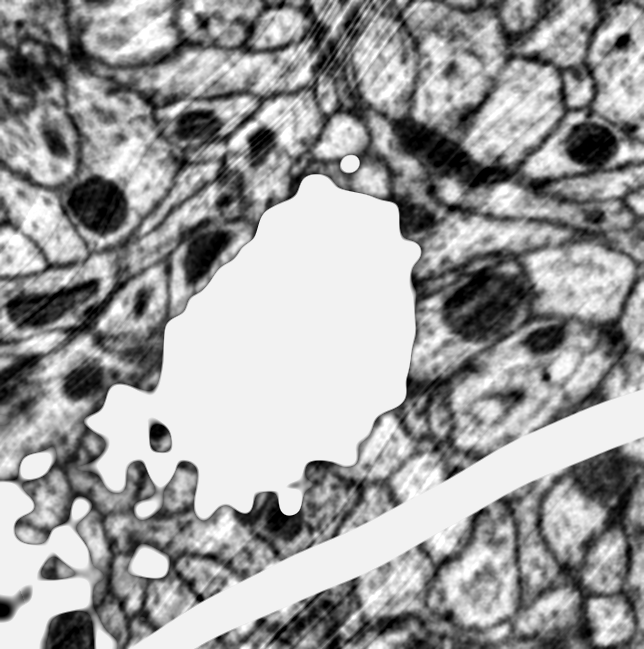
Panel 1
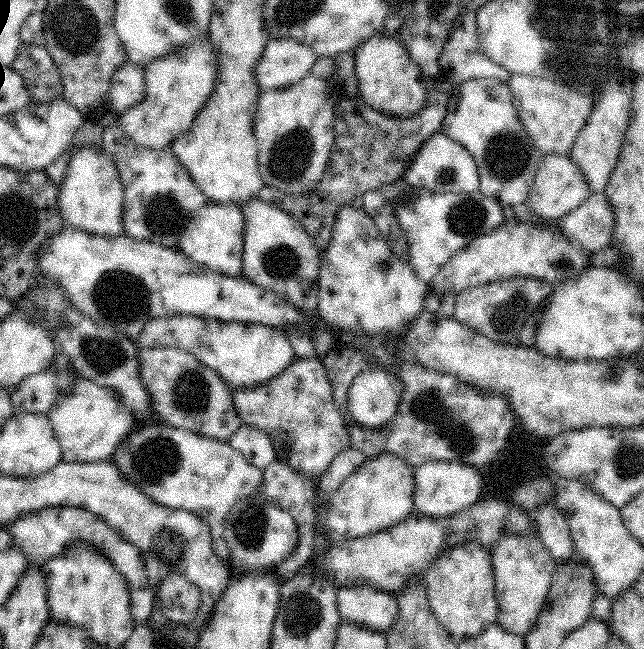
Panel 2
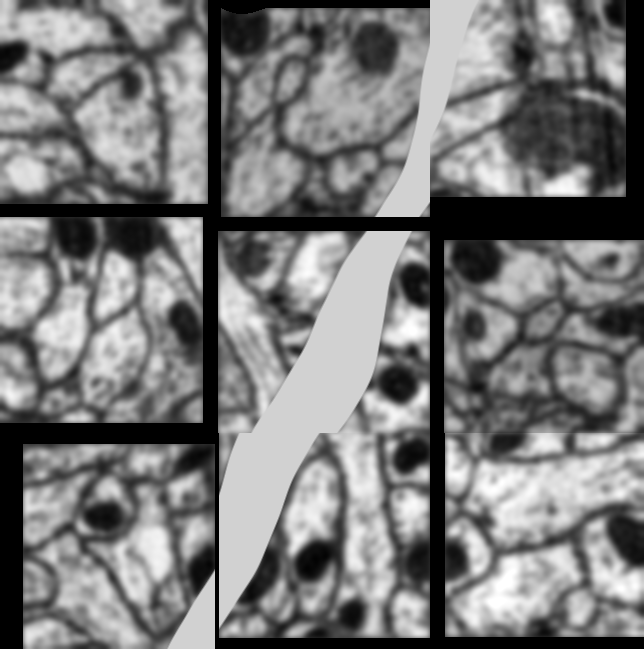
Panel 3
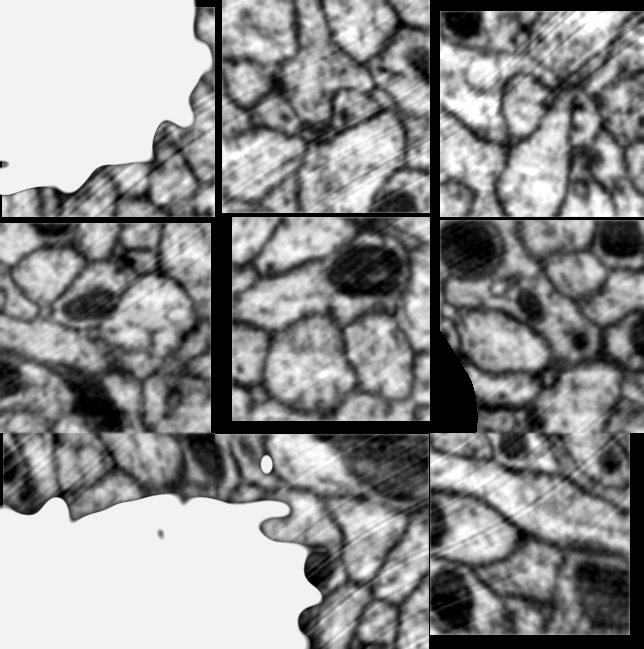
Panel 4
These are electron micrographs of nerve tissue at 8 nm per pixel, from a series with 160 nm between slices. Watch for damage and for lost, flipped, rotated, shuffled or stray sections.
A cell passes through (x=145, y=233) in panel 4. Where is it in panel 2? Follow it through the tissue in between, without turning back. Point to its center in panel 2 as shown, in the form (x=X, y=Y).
(x=590, y=223)

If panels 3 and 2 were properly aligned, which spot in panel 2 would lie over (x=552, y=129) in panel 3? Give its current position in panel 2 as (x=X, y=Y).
(x=588, y=67)

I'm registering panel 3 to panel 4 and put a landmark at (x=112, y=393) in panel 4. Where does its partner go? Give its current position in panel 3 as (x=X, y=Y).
(x=157, y=224)

